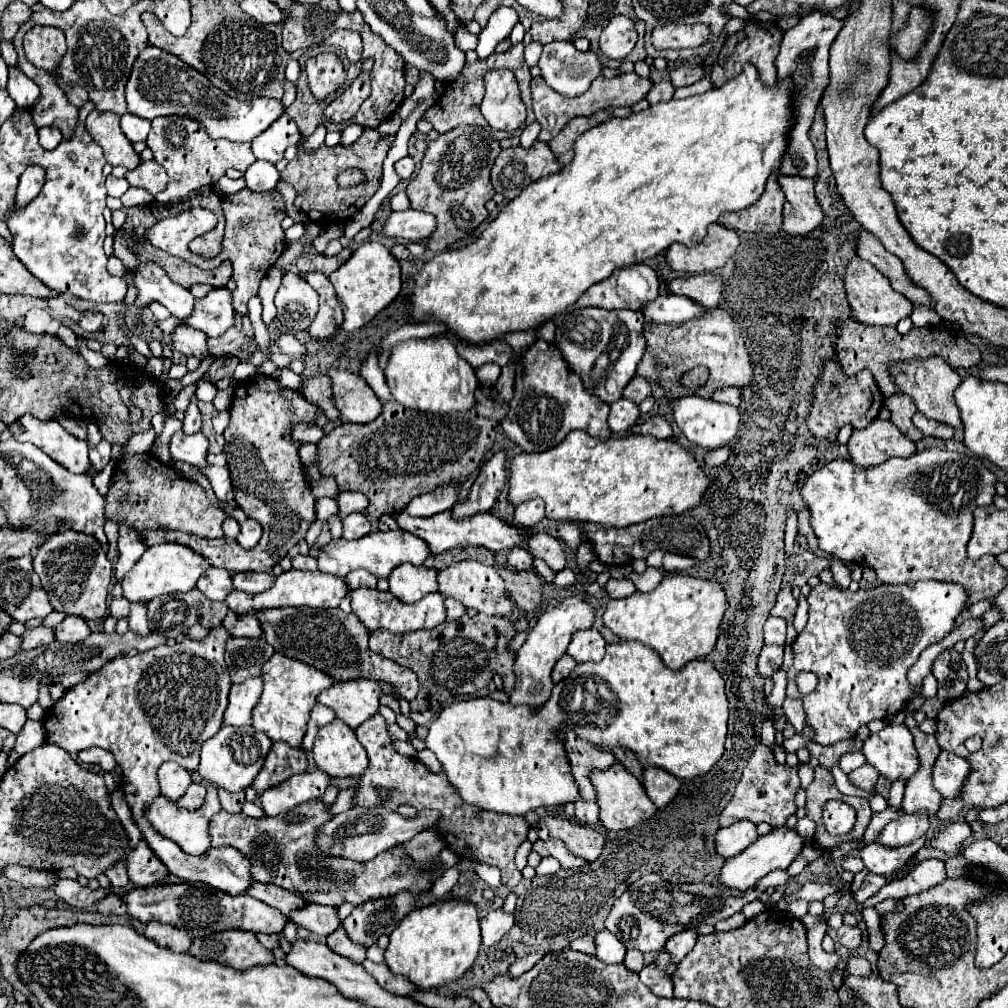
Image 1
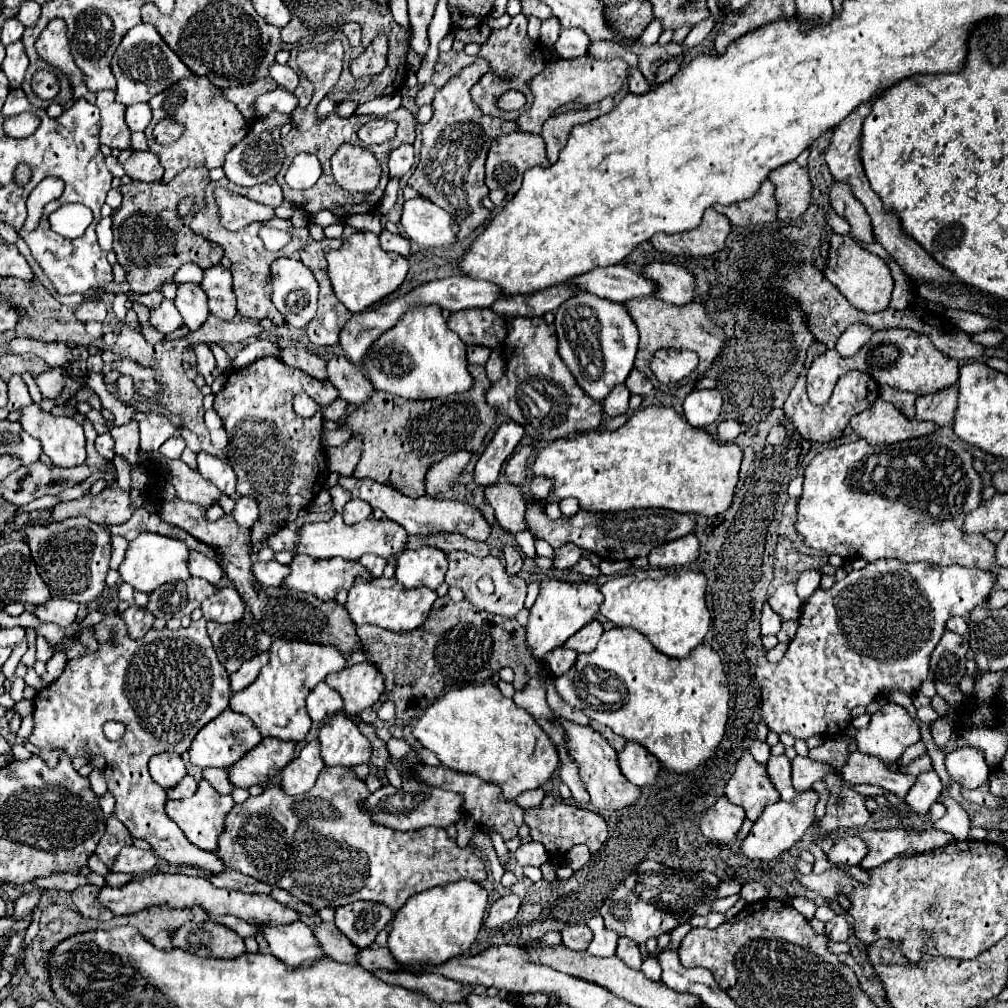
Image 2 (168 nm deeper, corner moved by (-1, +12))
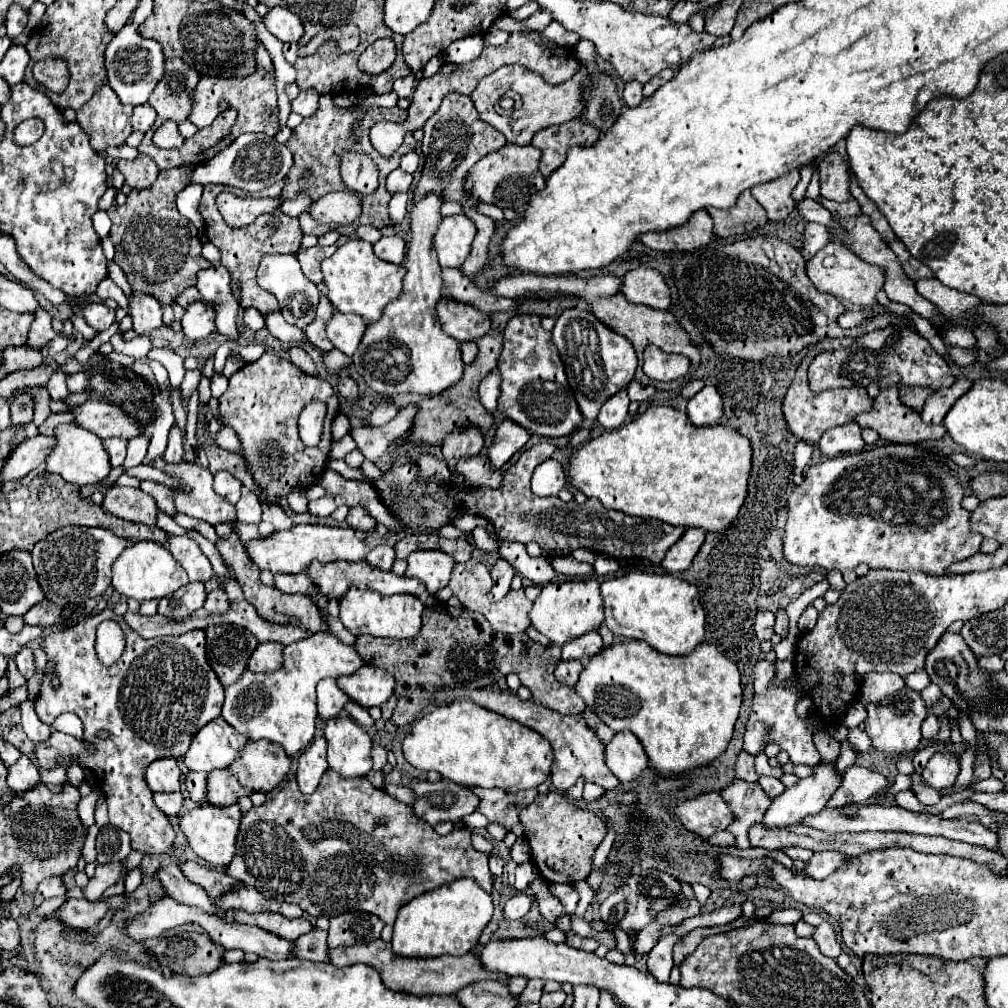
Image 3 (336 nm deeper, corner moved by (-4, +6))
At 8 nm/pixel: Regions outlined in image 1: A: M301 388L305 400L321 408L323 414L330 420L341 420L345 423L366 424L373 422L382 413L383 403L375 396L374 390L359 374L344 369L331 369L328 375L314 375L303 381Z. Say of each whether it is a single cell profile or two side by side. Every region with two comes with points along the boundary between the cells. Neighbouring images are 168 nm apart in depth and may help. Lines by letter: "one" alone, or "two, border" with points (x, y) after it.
A: two, border (326, 376), (331, 380), (335, 407), (341, 417)

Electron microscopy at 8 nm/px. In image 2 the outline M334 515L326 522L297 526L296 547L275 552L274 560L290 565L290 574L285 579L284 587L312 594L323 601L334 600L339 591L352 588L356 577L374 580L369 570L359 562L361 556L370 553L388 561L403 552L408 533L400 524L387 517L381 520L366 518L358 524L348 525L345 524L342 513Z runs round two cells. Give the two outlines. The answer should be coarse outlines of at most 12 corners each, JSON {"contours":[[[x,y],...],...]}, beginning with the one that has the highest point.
{"contours":[[[342,513],[297,526],[296,547],[275,552],[359,561],[388,561],[403,552],[408,533],[387,517],[345,524]],[[299,554],[284,587],[330,601],[356,577],[359,561]]]}

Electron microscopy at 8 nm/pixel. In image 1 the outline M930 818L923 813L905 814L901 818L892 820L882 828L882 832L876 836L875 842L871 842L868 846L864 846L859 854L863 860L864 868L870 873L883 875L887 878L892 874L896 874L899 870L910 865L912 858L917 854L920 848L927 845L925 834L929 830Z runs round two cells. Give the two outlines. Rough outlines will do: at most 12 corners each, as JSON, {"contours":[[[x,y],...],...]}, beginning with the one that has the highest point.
{"contours":[[[905,814],[886,824],[875,844],[911,844],[927,833],[928,815]],[[871,842],[857,854],[869,873],[889,878],[909,866],[927,844],[887,848]]]}

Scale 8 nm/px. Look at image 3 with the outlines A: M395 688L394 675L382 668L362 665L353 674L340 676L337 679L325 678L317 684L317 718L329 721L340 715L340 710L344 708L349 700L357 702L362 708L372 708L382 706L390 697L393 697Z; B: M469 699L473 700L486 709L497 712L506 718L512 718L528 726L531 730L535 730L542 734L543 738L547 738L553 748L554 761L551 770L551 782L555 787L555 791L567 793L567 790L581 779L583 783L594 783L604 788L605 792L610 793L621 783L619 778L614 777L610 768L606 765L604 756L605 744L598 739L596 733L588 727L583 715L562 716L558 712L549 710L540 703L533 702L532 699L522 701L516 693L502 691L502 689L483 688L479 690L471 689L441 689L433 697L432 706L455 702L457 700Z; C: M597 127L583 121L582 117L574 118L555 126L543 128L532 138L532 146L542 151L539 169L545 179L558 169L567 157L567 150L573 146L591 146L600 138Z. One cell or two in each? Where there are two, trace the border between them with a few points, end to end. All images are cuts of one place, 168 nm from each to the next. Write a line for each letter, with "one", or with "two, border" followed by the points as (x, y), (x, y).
A: two, border (337, 679), (336, 684), (350, 699)
B: one
C: one

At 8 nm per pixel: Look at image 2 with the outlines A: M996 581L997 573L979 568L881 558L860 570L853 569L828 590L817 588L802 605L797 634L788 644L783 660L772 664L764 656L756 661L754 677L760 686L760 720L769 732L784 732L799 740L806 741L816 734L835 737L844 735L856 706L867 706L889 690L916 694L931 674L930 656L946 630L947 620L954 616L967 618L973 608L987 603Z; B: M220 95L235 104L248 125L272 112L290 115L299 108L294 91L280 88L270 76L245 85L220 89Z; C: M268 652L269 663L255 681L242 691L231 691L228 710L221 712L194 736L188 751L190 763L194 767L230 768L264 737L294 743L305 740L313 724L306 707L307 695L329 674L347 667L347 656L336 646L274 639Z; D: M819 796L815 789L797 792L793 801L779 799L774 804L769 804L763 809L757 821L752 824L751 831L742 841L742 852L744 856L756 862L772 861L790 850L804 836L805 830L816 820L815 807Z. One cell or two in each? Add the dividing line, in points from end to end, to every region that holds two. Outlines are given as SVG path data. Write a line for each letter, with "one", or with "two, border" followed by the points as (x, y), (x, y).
A: one
B: two, border (279, 87), (266, 91), (252, 104), (253, 113), (257, 119)
C: two, border (228, 709), (243, 714), (264, 736)
D: one

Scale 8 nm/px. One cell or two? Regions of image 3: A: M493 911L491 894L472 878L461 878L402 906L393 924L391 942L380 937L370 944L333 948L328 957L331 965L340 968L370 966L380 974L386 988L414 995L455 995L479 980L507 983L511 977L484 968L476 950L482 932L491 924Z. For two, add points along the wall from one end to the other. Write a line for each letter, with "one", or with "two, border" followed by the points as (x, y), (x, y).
A: two, border (391, 942), (392, 950), (404, 957), (435, 957), (445, 953), (462, 955), (475, 948)

